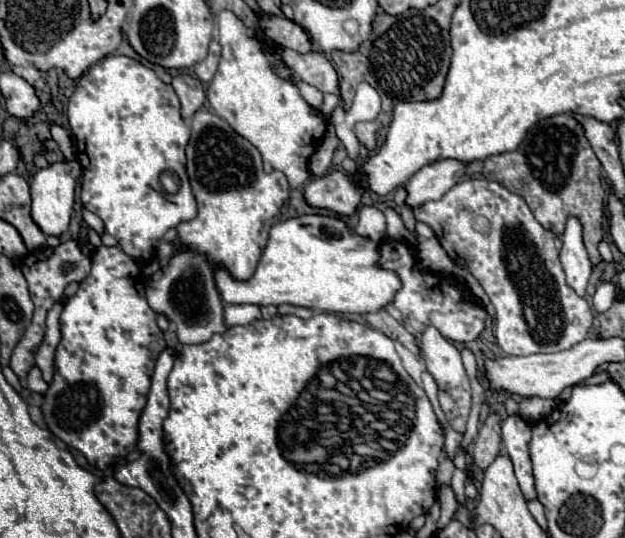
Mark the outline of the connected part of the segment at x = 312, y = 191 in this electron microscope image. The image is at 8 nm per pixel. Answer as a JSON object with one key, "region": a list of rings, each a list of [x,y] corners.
{"region":[[[331,171],[323,179],[315,177],[305,187],[305,199],[313,207],[327,207],[339,215],[353,215],[363,189],[355,185],[345,173]]]}

